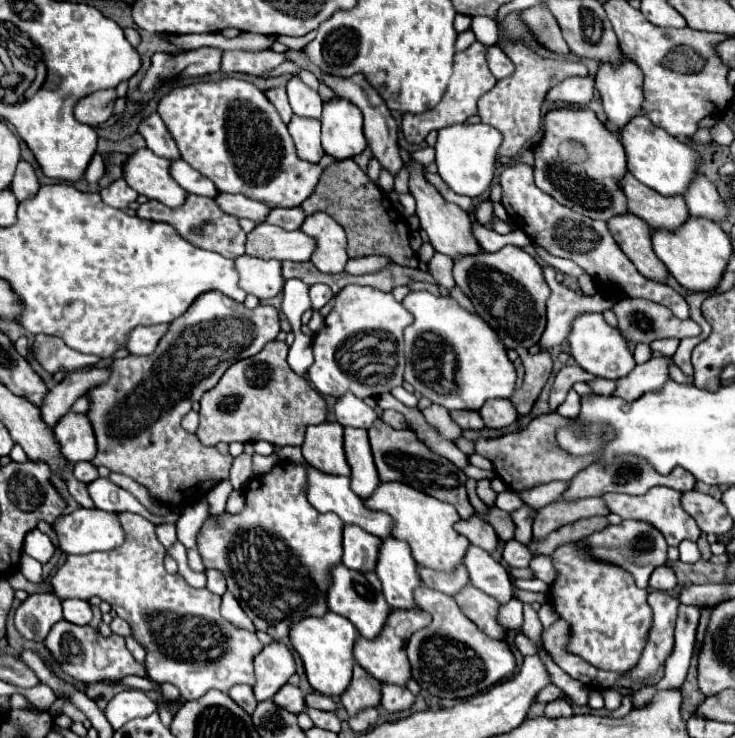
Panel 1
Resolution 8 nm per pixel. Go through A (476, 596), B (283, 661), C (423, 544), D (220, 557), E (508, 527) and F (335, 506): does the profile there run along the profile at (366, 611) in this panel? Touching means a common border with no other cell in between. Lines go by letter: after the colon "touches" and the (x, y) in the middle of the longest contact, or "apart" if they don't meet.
A: apart
B: apart
C: apart
D: touches (328, 584)
E: apart
F: apart

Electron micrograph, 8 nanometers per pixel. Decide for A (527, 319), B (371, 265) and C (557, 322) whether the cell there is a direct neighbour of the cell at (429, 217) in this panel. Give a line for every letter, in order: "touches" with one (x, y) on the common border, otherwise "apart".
A: touches (469, 255)
B: apart
C: apart

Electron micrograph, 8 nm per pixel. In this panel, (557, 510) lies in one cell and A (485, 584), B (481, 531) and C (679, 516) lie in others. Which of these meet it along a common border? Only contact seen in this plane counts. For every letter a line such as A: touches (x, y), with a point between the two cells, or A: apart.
A: apart
B: apart
C: touches (605, 504)

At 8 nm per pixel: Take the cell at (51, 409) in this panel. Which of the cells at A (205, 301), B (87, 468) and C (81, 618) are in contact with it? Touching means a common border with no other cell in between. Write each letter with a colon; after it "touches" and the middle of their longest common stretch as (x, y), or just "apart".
A: touches (101, 383)
B: apart
C: apart

